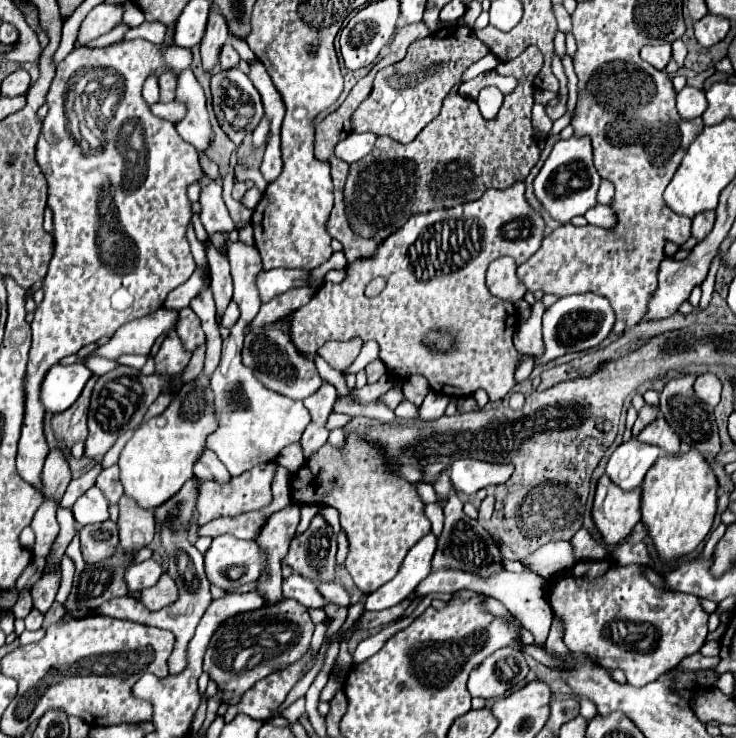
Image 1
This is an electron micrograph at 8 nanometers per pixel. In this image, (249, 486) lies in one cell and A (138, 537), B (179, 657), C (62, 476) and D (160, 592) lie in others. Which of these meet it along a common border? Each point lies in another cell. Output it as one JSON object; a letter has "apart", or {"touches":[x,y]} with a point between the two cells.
{"A":"apart","B":{"touches":[197,494]},"C":"apart","D":"apart"}

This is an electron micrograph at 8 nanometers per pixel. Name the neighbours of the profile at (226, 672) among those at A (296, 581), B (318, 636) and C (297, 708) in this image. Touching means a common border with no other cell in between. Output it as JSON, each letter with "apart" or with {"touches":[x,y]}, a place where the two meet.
{"A":{"touches":[298,601]},"B":{"touches":[311,638]},"C":"apart"}

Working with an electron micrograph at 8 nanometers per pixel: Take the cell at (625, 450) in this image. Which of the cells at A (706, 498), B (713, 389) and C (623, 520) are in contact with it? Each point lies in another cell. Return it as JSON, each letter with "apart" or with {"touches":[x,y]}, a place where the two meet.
{"A":{"touches":[649,469]},"B":"apart","C":{"touches":[618,486]}}

